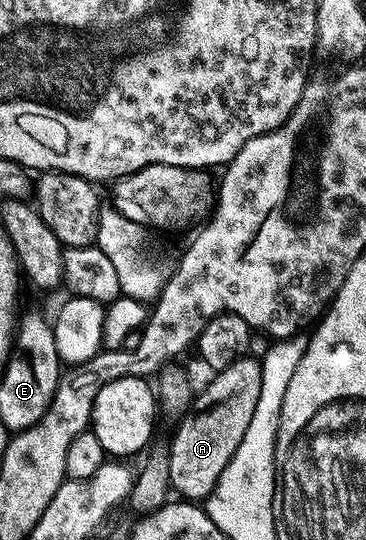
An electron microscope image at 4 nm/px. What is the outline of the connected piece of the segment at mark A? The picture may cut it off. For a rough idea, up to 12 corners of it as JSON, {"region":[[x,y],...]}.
{"region":[[261,362],[210,377],[167,451],[171,490],[206,500],[261,393]]}

